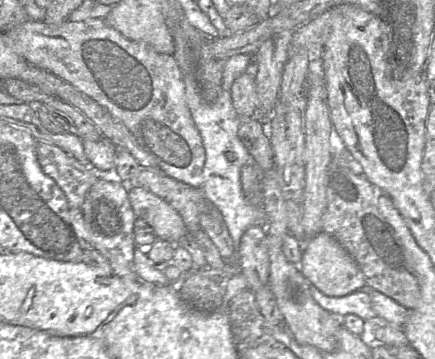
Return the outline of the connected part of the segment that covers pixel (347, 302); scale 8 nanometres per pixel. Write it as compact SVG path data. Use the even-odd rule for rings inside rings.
M312 284L310 291L317 304L330 313L335 313L341 317L355 314L363 320L376 316L371 305L370 295L364 291L364 287L341 297L328 296Z

